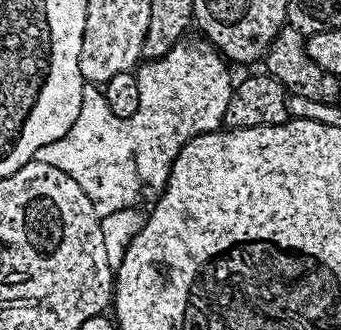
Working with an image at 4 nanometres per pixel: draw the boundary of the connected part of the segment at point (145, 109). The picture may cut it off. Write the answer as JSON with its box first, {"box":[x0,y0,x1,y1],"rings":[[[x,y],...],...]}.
{"box":[35,39,235,217],"rings":[[[205,39],[178,41],[164,58],[151,60],[141,65],[140,110],[132,114],[132,118],[116,118],[112,110],[108,110],[108,102],[104,98],[101,87],[97,84],[83,83],[80,114],[76,114],[76,122],[64,134],[64,138],[56,138],[56,142],[48,142],[48,146],[40,146],[36,150],[35,160],[48,162],[48,166],[56,166],[56,170],[64,170],[88,194],[98,217],[116,214],[116,210],[138,208],[138,199],[153,202],[166,191],[166,183],[178,151],[194,136],[199,136],[211,129],[223,127],[222,115],[228,110],[228,98],[232,98],[235,81],[230,80],[231,69],[227,61],[216,51],[213,44]]]}

